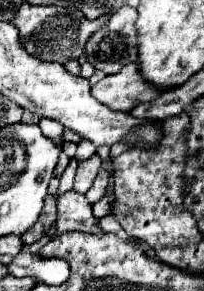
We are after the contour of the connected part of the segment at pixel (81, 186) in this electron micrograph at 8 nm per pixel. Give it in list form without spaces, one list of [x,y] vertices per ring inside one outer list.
[[[95,154],[93,158],[89,158],[89,160],[79,162],[77,174],[75,174],[75,186],[73,186],[73,190],[79,192],[79,194],[85,194],[85,192],[93,186],[93,180],[95,180],[99,168],[101,168],[101,160],[99,160],[97,154]]]

